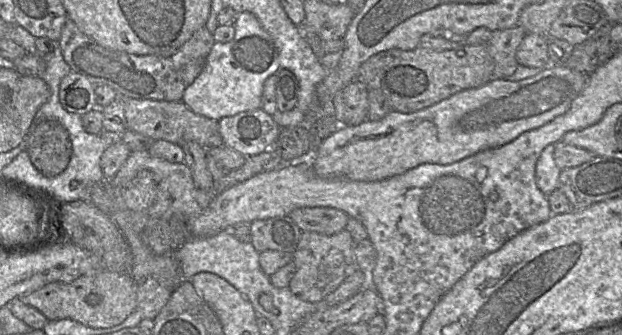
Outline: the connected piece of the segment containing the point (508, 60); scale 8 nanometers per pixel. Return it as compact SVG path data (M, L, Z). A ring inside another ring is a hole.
M519 24L507 29L493 31L489 52L494 60L493 79L507 79L518 67L517 49L527 35Z

